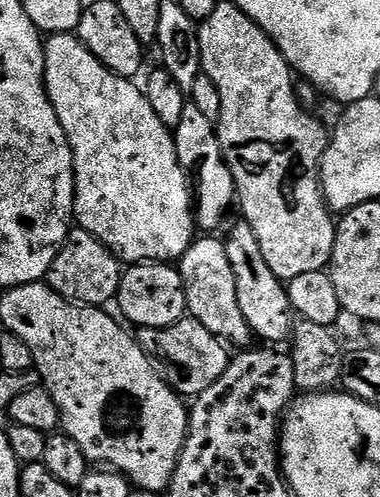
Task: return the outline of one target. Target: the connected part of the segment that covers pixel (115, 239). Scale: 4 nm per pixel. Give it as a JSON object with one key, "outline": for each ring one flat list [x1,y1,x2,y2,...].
{"outline":[[52,33,46,38,43,54,45,55,45,87,47,88,47,94,49,99,53,103,53,111,57,111,57,119,61,119,61,127,65,131,65,135,69,139,69,147,73,151,73,163,75,164,75,212,73,214,74,220,77,222,78,228,89,231,89,235,93,235,98,241,103,244,106,249,111,250,116,257,119,258,120,262,123,263,175,263,178,262,185,255,185,251,190,247,192,241,196,240,197,237,197,222,195,220,195,210,193,208,193,185,189,180,187,181,188,170,182,165,177,159,177,147,175,146,175,138,172,130,168,128,165,123,158,118,158,115,153,111,153,107,150,106,149,99,147,98,146,92,142,88,139,89,135,86,134,80,126,77,118,77,113,71,109,71,109,67,105,67,101,63,101,59,97,59,97,55,93,55,93,51,86,49,82,43,80,43,78,36,75,33]]}

